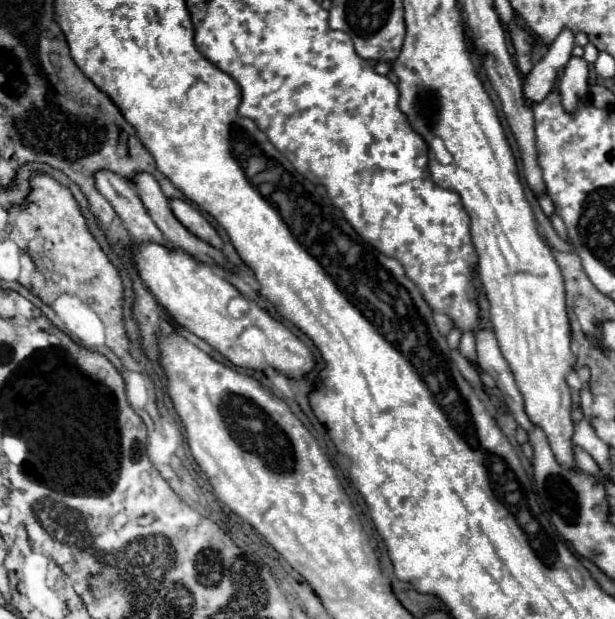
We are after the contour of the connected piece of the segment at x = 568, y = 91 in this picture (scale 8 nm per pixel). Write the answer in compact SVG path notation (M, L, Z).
M573 56L559 80L559 92L563 96L563 108L567 112L575 110L579 98L587 94L589 90L587 76L589 76L589 64L583 58Z

